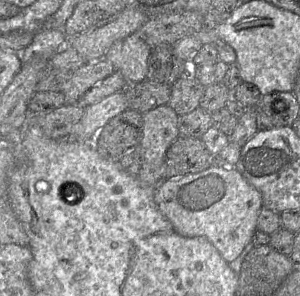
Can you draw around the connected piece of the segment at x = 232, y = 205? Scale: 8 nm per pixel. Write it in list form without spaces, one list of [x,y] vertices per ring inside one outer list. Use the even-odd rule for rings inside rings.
[[[212,165],[204,171],[163,180],[154,190],[161,213],[183,237],[204,237],[230,263],[251,241],[263,207],[260,192],[236,168]]]

